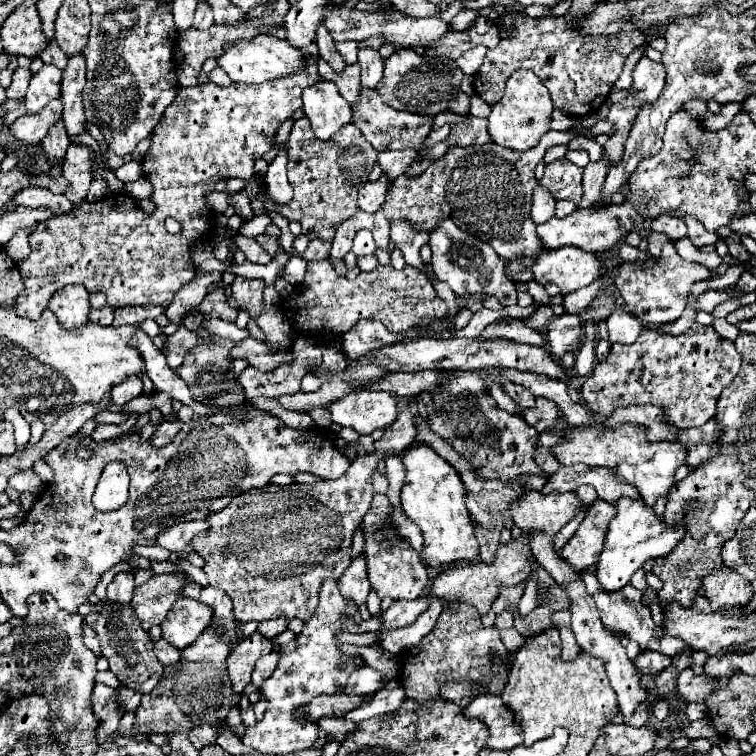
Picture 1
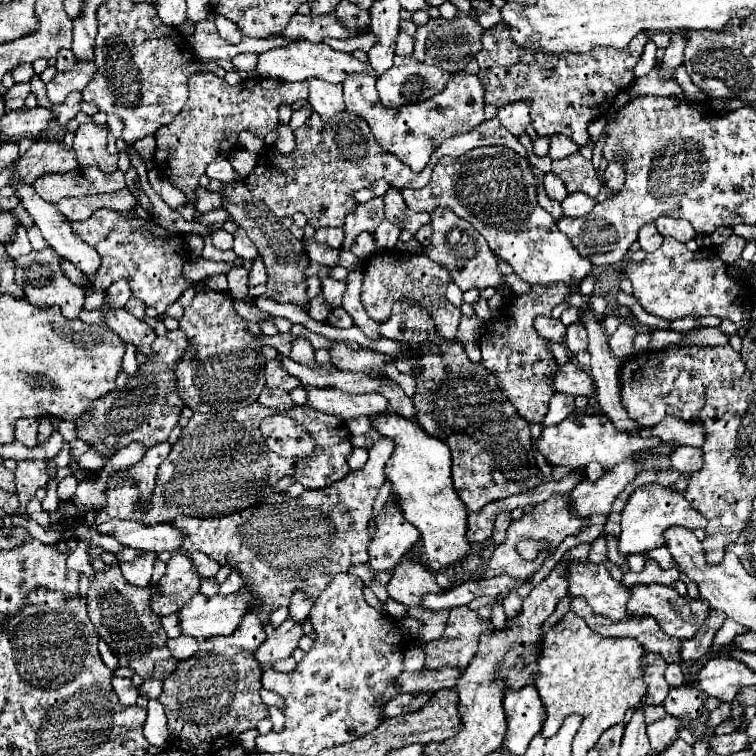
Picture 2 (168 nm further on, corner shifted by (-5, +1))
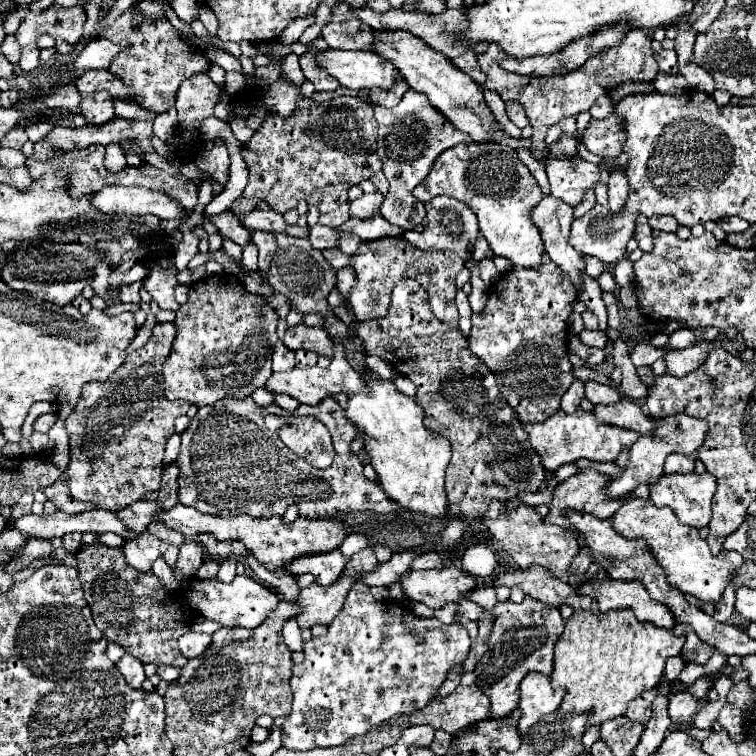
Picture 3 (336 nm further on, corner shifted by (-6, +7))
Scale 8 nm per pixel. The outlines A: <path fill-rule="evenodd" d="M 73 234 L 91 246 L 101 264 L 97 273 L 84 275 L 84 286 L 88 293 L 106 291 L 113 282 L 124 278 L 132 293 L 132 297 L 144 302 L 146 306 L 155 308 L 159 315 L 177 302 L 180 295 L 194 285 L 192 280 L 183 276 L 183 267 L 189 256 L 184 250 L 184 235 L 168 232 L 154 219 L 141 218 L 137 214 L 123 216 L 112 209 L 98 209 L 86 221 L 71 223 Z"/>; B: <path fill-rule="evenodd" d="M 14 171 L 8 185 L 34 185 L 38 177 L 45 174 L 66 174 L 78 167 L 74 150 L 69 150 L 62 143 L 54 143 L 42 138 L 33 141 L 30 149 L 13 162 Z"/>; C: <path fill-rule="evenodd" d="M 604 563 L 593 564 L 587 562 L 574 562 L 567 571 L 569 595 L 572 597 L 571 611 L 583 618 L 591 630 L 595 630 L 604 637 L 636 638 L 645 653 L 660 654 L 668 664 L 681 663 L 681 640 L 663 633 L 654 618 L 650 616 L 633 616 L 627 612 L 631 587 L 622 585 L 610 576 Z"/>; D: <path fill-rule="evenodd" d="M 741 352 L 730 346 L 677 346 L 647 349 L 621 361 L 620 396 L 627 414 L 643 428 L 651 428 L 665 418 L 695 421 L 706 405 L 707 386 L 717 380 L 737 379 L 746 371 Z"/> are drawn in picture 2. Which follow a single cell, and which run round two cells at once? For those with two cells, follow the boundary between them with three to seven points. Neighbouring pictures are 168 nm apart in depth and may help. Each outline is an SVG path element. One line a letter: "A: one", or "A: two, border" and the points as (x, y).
A: one
B: one
C: two, border (572, 597), (581, 597), (598, 615), (613, 620), (630, 617)
D: one

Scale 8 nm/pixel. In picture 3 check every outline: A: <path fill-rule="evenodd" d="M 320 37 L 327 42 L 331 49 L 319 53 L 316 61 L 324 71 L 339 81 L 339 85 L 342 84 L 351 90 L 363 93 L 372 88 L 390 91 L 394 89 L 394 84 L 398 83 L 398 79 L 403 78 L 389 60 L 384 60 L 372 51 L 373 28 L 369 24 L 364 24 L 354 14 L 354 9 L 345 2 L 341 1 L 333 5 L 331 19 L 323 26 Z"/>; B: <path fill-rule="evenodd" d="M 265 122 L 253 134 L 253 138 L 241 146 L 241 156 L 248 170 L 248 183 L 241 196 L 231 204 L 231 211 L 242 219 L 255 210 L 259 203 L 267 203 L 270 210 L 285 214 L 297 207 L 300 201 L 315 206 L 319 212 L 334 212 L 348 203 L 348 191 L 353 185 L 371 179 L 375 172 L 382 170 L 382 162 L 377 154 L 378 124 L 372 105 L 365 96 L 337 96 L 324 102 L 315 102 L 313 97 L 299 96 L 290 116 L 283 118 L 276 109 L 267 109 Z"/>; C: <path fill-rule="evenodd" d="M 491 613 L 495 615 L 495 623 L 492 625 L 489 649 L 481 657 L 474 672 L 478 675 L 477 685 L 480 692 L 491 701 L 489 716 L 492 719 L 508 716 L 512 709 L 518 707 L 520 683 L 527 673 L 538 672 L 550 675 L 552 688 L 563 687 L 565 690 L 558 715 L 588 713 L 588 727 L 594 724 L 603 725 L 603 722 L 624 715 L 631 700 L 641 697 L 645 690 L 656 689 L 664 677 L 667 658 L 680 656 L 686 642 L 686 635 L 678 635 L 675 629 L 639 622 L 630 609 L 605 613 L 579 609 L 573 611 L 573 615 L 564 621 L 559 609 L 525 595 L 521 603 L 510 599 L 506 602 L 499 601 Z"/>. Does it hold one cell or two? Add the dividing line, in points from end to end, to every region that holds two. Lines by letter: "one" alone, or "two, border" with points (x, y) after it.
A: two, border (331, 49), (351, 50), (371, 50)
B: one
C: two, border (565, 621), (564, 628), (553, 646), (553, 668), (551, 674)

